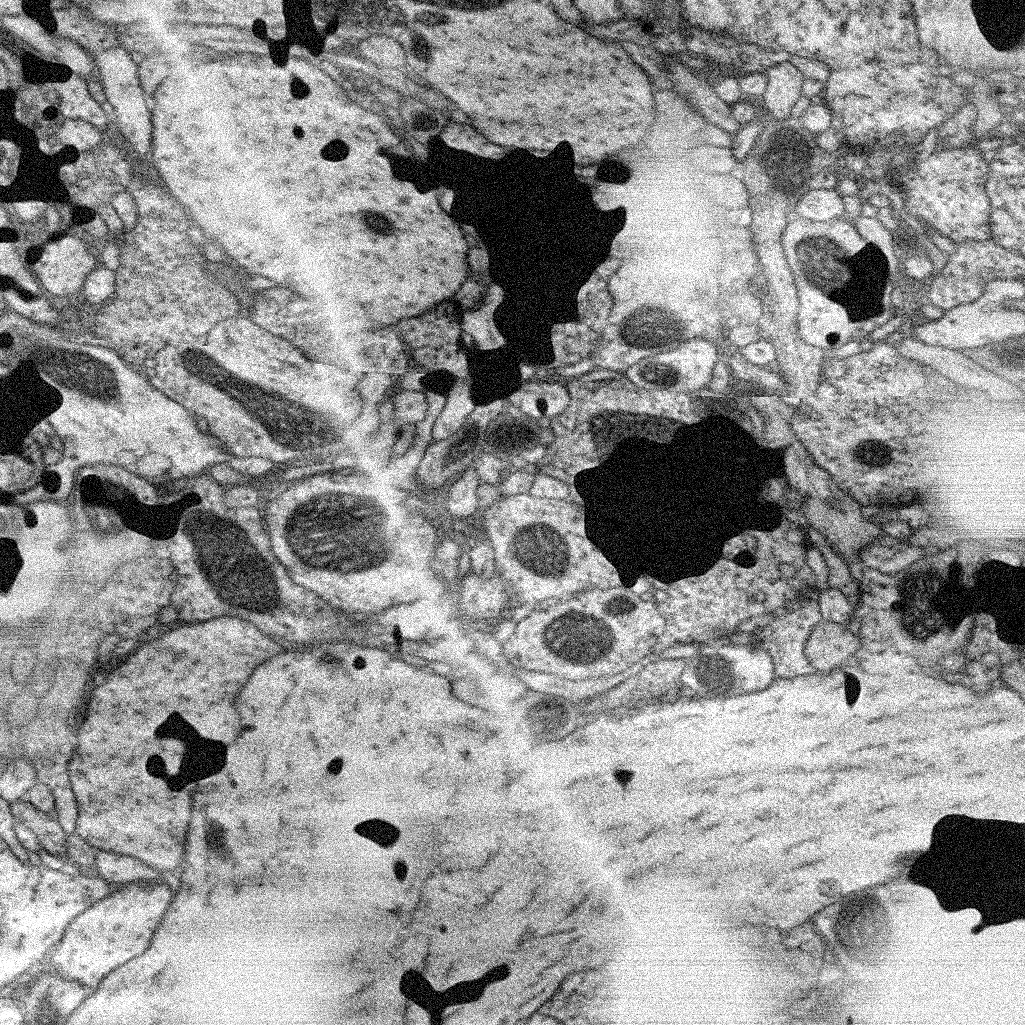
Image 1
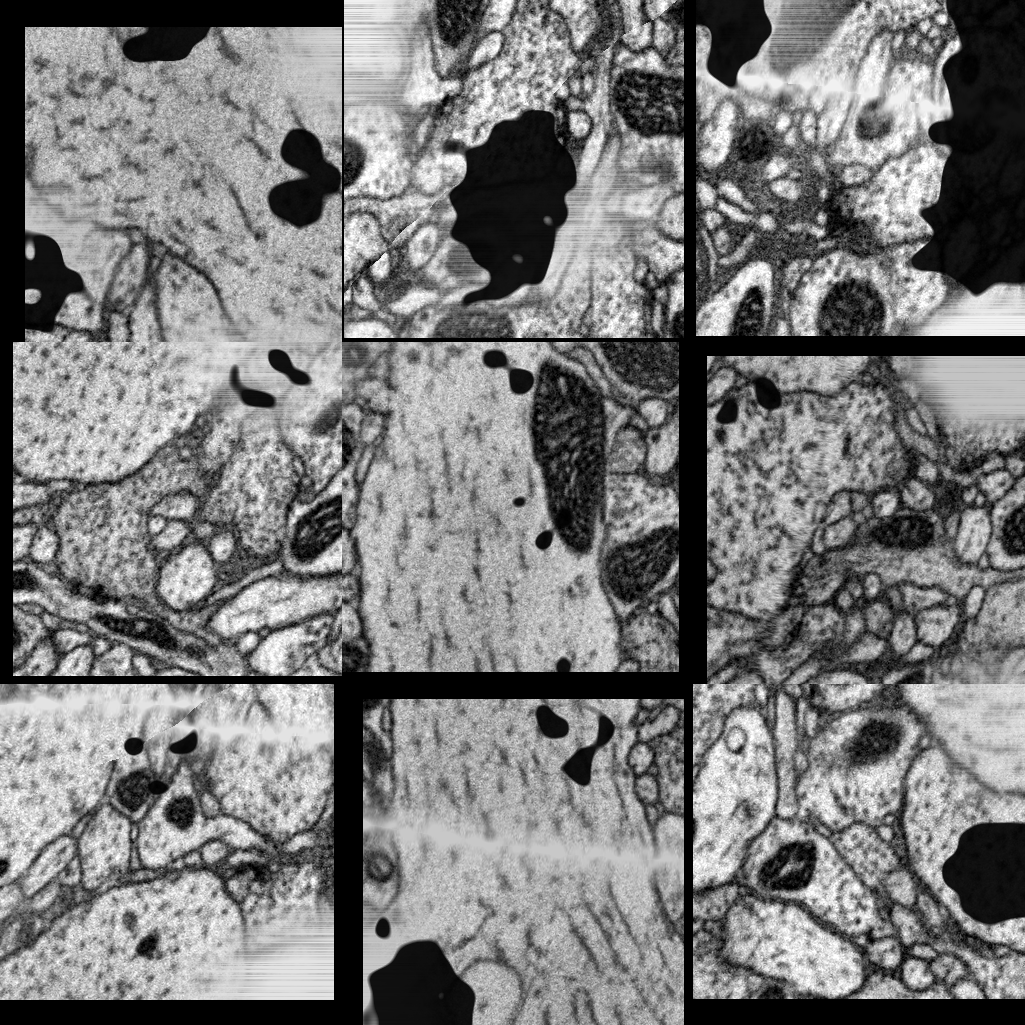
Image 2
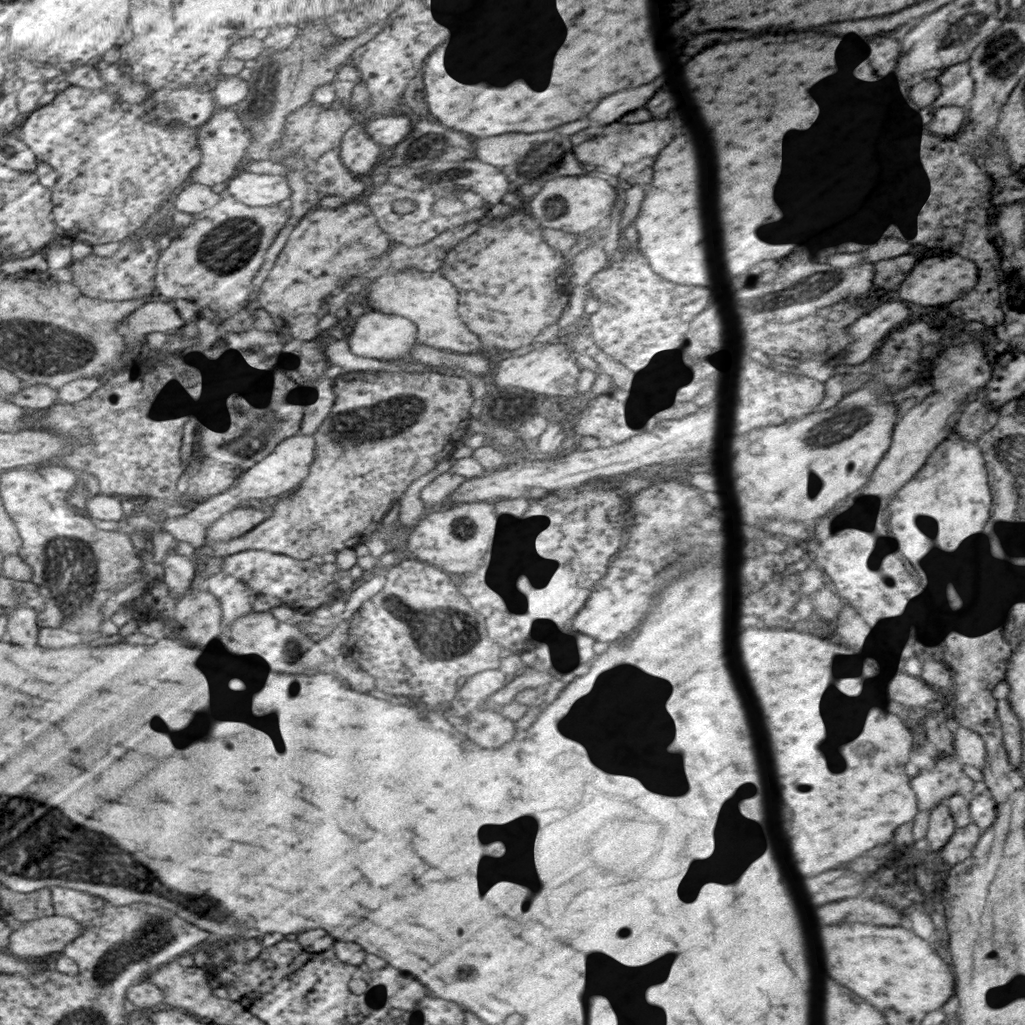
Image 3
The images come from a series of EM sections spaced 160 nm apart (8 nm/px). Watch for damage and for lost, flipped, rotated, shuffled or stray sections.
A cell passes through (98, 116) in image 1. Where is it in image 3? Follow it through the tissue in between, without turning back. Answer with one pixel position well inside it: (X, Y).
(956, 87)

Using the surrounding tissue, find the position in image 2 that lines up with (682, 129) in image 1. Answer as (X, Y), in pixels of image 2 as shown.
(879, 645)

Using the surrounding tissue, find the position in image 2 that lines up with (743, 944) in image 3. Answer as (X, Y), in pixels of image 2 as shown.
(221, 142)

